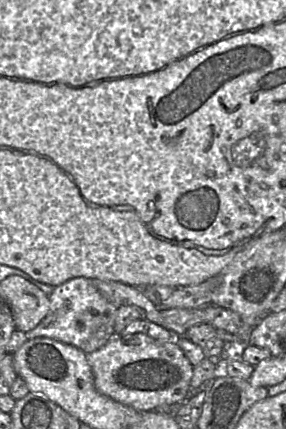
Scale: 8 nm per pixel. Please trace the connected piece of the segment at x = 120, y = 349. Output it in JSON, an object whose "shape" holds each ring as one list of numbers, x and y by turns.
{"shape":[[115,333,105,345,87,354,87,361,94,375,95,388,99,393,139,411,153,411,182,404,193,391,191,379,194,366,173,341,157,341,144,333,123,337]]}

